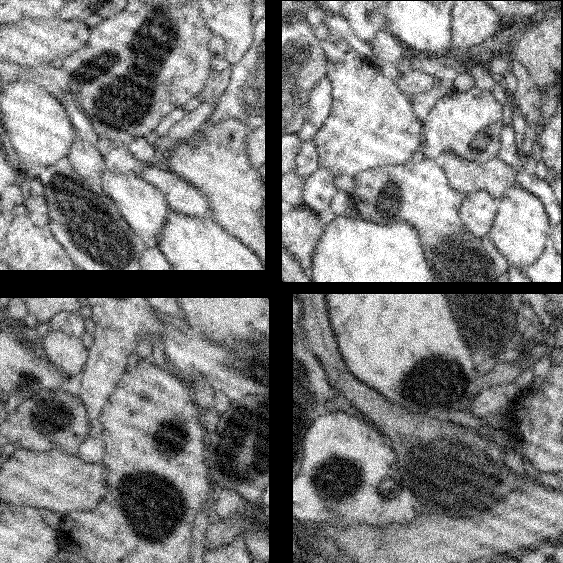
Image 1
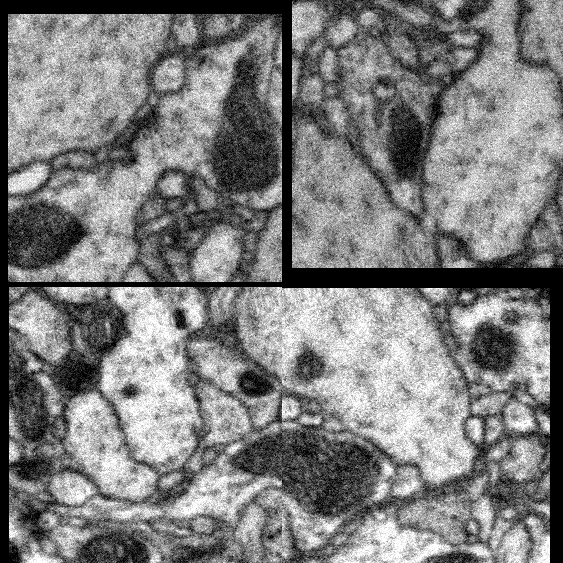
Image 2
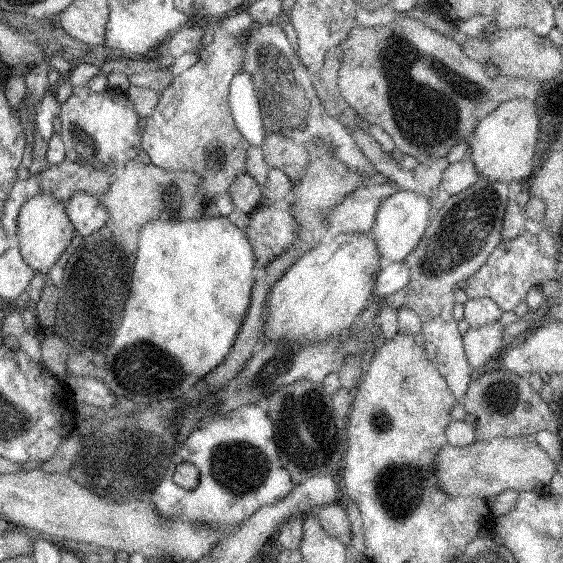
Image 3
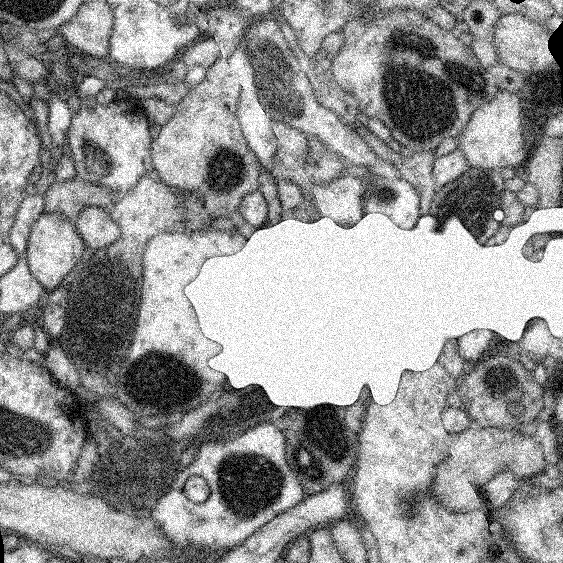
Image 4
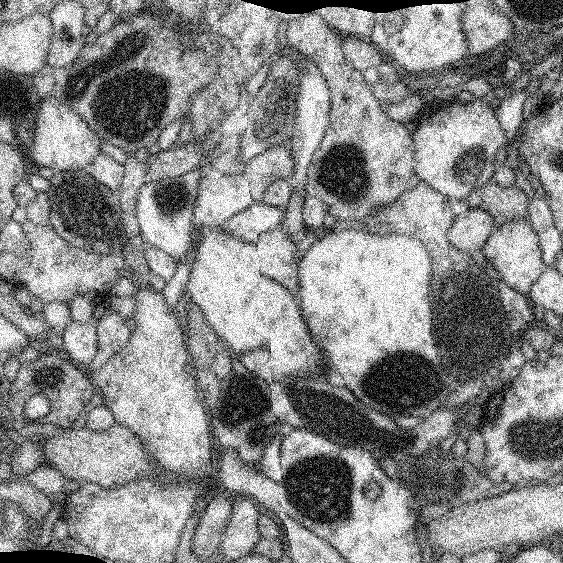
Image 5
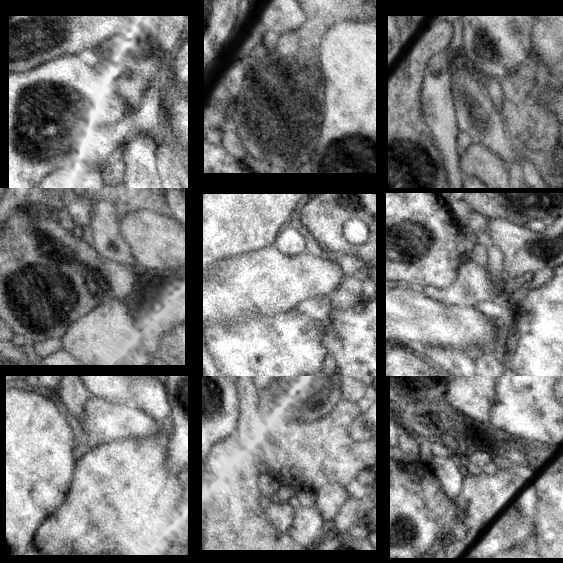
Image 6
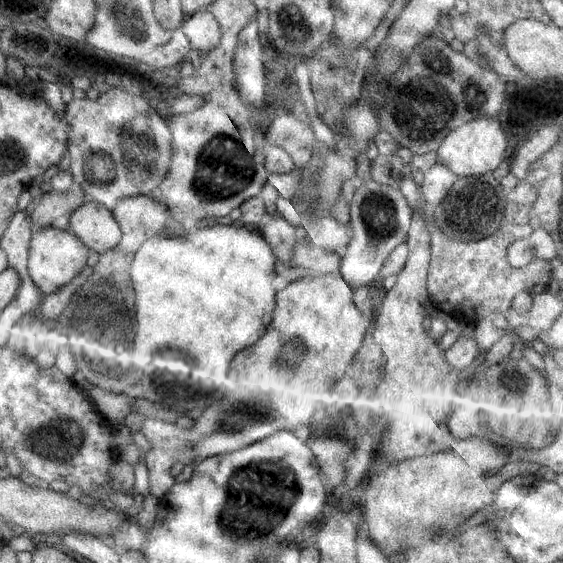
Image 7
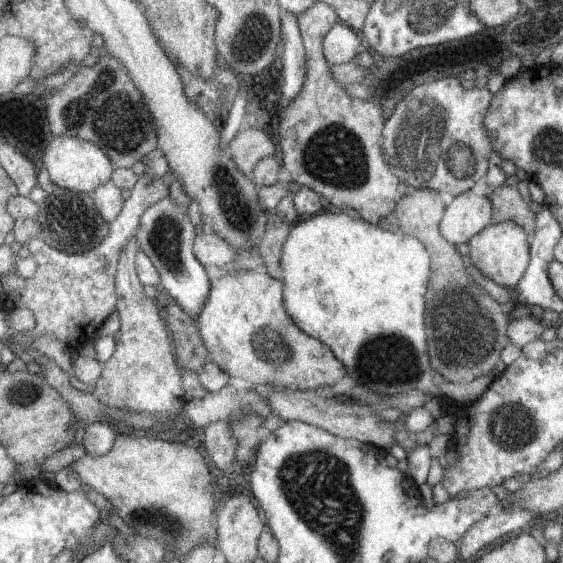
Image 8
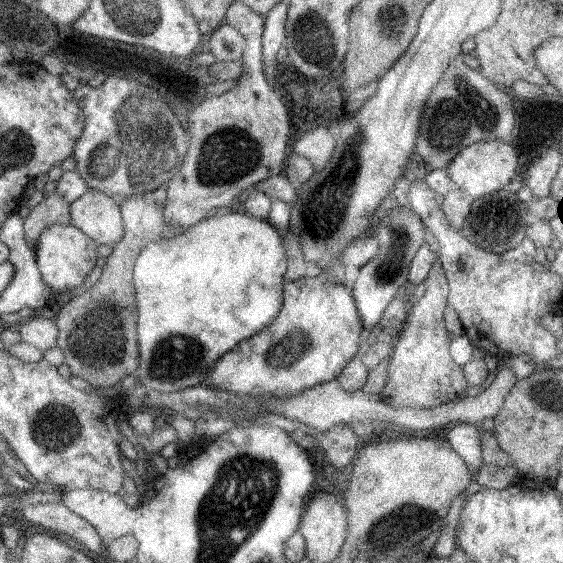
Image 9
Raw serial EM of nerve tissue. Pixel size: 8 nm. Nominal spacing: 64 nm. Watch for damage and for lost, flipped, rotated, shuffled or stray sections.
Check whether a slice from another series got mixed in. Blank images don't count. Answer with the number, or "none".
2

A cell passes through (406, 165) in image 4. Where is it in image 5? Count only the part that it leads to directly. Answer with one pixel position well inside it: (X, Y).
(146, 385)

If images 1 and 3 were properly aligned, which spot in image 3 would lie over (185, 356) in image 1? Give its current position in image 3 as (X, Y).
(364, 340)

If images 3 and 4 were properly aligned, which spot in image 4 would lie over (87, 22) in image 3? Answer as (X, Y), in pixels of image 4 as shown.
(94, 35)

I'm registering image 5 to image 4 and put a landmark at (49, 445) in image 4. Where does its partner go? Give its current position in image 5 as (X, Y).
(521, 447)

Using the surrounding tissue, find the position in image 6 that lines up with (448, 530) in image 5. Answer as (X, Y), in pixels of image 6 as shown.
(486, 333)

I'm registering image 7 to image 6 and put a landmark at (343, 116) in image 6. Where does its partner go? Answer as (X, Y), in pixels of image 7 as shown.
(153, 329)

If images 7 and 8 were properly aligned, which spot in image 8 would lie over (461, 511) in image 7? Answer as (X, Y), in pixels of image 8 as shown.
(116, 498)

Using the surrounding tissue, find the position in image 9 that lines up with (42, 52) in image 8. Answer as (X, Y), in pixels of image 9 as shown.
(520, 52)

